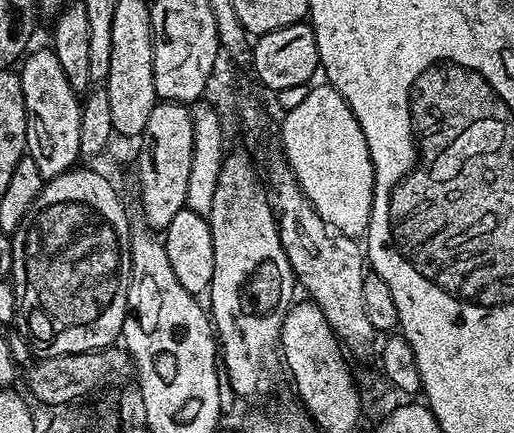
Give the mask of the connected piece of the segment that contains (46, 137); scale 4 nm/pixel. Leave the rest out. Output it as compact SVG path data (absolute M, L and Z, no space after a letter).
M51 48L29 52L19 68L27 111L27 152L45 180L57 177L75 166L80 157L81 113L79 96L70 87L62 65Z

